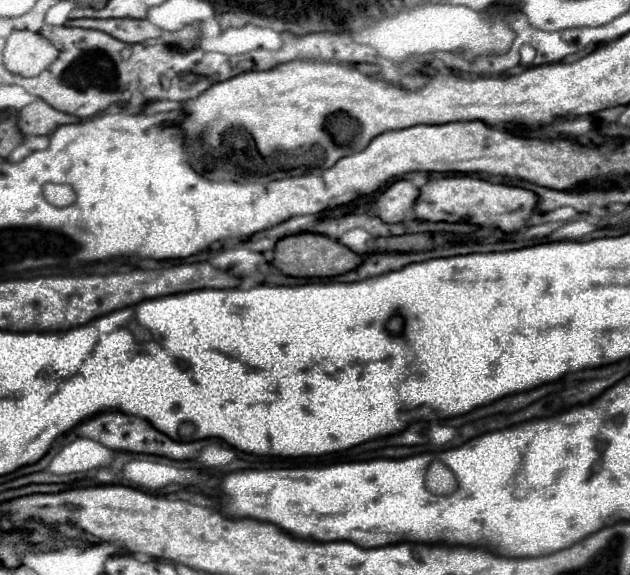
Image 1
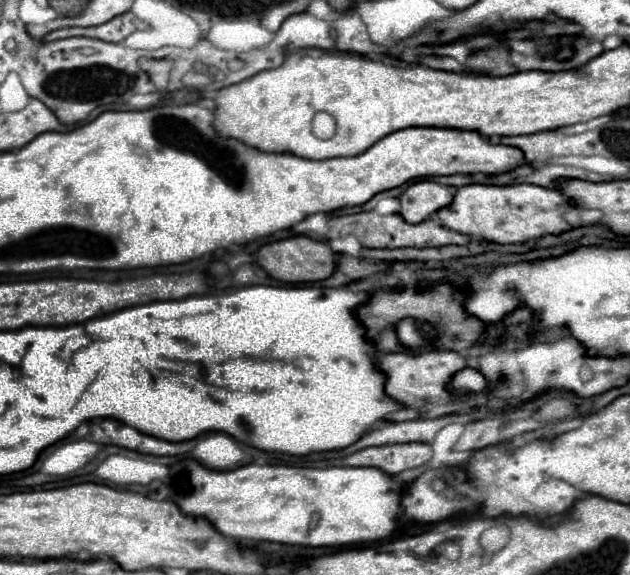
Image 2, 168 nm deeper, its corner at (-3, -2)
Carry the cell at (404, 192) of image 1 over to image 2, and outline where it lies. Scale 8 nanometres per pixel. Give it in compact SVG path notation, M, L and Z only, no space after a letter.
M421 180L411 184L401 196L401 216L411 222L423 222L437 210L449 206L453 202L453 190L449 186L441 186L433 180Z

